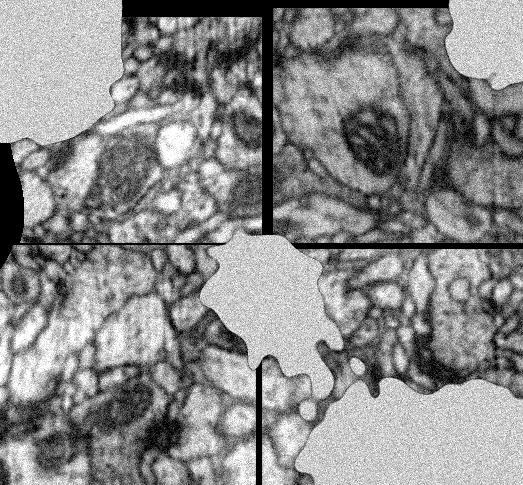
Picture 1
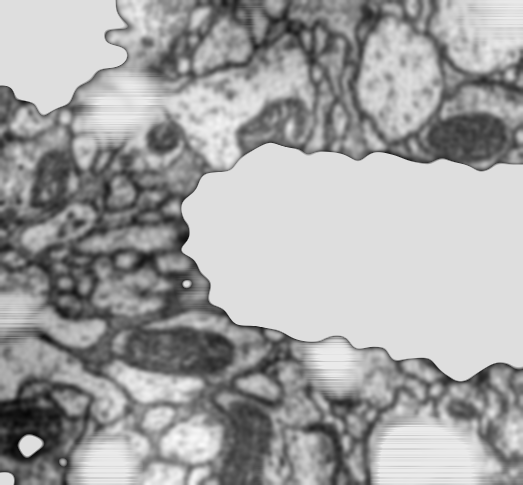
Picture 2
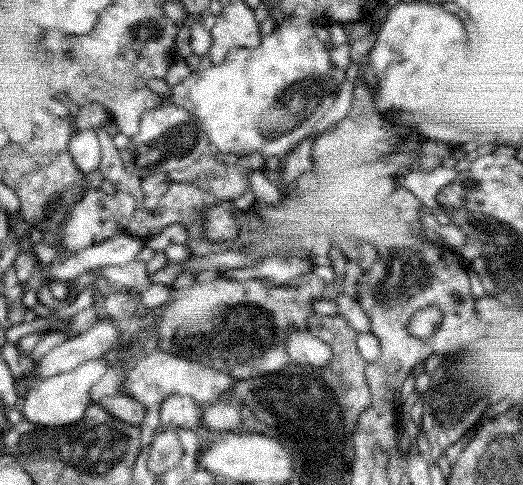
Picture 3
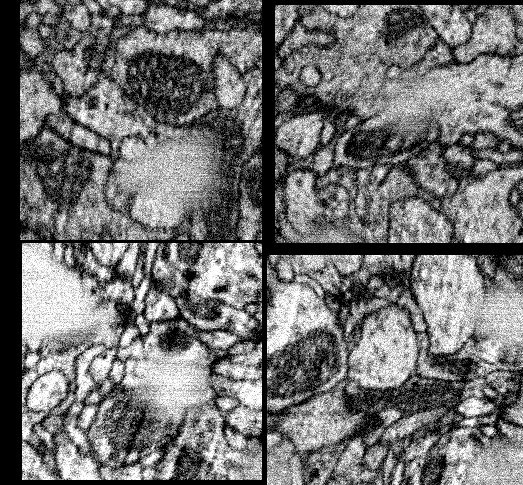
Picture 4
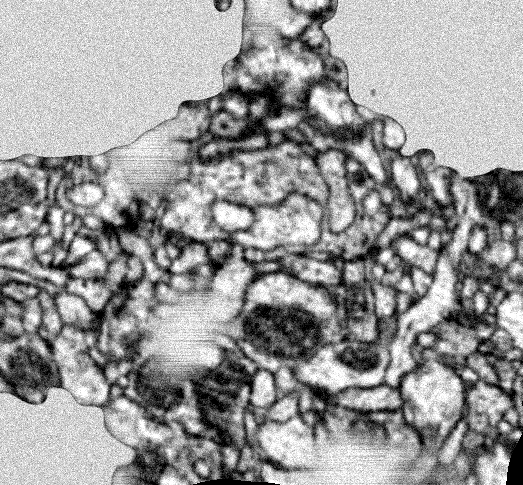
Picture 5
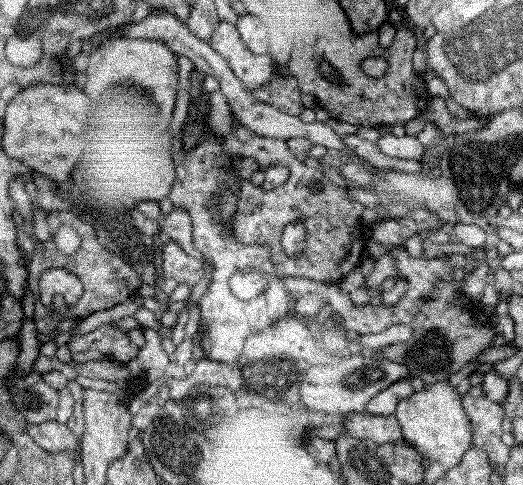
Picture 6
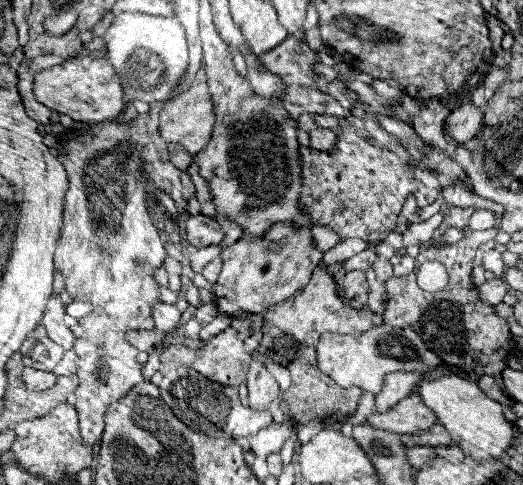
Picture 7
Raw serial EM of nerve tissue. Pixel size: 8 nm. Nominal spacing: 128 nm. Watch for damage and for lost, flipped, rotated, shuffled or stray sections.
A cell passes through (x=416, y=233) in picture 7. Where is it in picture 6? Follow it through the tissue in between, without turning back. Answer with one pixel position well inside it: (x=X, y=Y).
(x=386, y=266)

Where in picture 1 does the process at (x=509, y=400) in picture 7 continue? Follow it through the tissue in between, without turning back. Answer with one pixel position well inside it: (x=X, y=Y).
(x=112, y=273)

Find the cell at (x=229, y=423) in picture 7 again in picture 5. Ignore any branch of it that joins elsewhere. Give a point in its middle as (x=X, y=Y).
(x=160, y=381)

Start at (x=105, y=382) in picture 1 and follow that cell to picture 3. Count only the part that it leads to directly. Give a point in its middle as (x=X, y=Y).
(x=110, y=383)

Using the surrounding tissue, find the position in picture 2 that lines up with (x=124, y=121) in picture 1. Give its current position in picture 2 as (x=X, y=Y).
(x=45, y=125)

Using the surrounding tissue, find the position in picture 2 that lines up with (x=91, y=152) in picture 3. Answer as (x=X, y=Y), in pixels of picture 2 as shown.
(x=80, y=157)

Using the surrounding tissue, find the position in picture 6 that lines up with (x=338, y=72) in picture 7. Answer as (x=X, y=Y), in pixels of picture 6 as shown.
(x=320, y=116)

